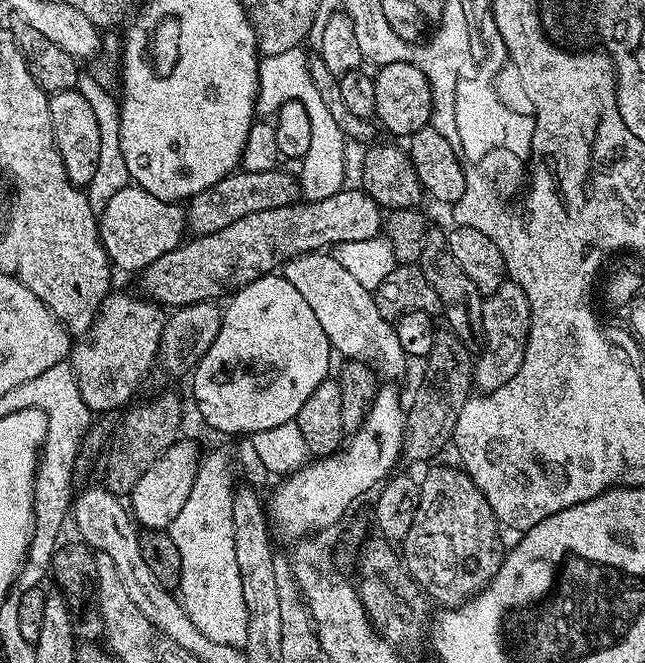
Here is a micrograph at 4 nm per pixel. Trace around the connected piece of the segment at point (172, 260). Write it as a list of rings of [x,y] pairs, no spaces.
[[[345,186],[340,192],[320,201],[297,202],[274,210],[258,210],[254,214],[246,214],[246,218],[238,218],[238,222],[230,222],[230,226],[222,226],[222,230],[214,230],[214,234],[192,236],[174,250],[162,254],[162,258],[150,262],[150,266],[146,266],[143,272],[139,273],[139,291],[147,299],[168,310],[185,308],[191,304],[216,302],[219,301],[219,296],[227,297],[258,278],[273,275],[296,256],[328,250],[340,243],[379,237],[382,232],[382,209],[374,202],[374,198],[364,193],[363,187],[355,187]]]

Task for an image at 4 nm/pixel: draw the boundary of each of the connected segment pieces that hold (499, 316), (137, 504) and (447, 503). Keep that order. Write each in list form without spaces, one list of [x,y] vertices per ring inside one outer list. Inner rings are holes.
[[[506,282],[494,290],[494,294],[483,297],[478,313],[478,324],[484,327],[484,349],[478,352],[474,360],[472,378],[475,387],[481,393],[498,390],[498,386],[506,386],[514,374],[518,374],[518,366],[522,366],[522,358],[526,354],[526,342],[532,325],[530,302],[522,290],[522,286]]]
[[[177,439],[163,454],[156,459],[154,466],[138,478],[138,486],[130,493],[130,515],[137,525],[144,530],[166,530],[178,518],[182,505],[196,481],[196,470],[202,463],[202,452],[196,449],[192,440]]]
[[[440,464],[422,476],[418,514],[414,514],[414,526],[402,542],[406,572],[445,609],[459,608],[483,592],[506,555],[505,545],[500,545],[502,525],[490,502],[463,467],[455,467]]]

